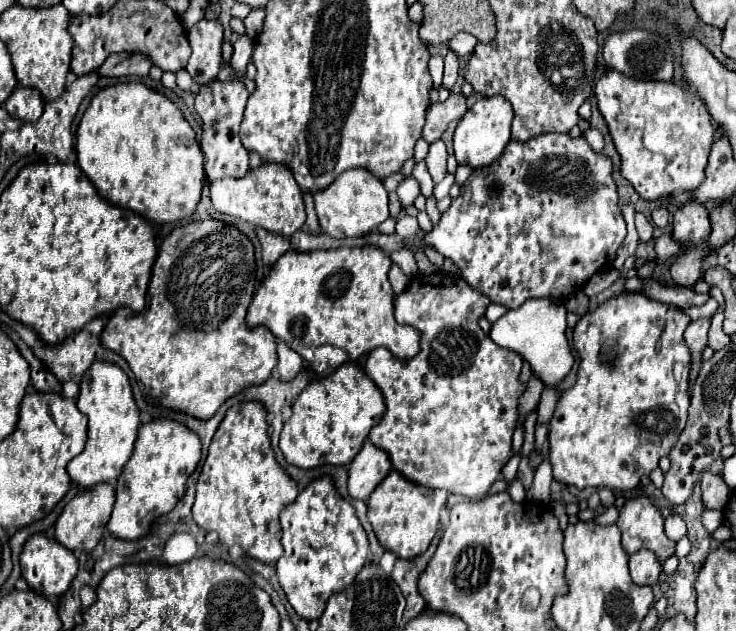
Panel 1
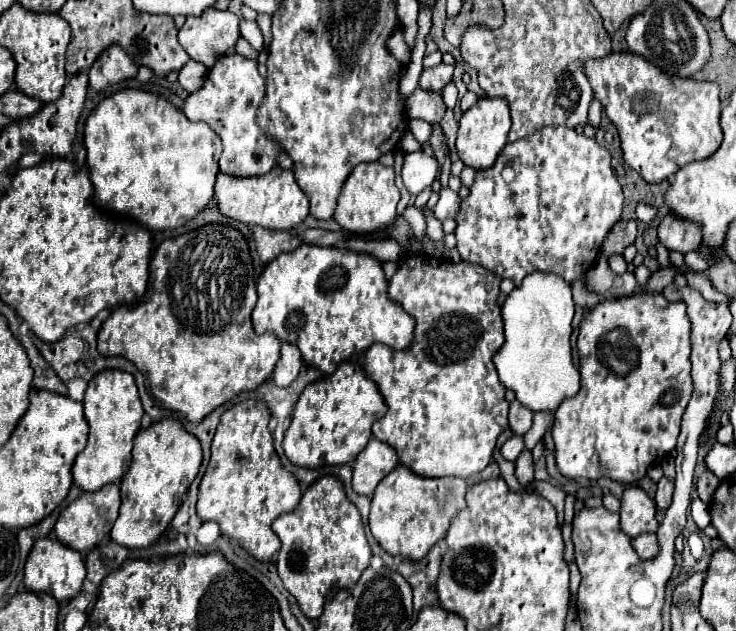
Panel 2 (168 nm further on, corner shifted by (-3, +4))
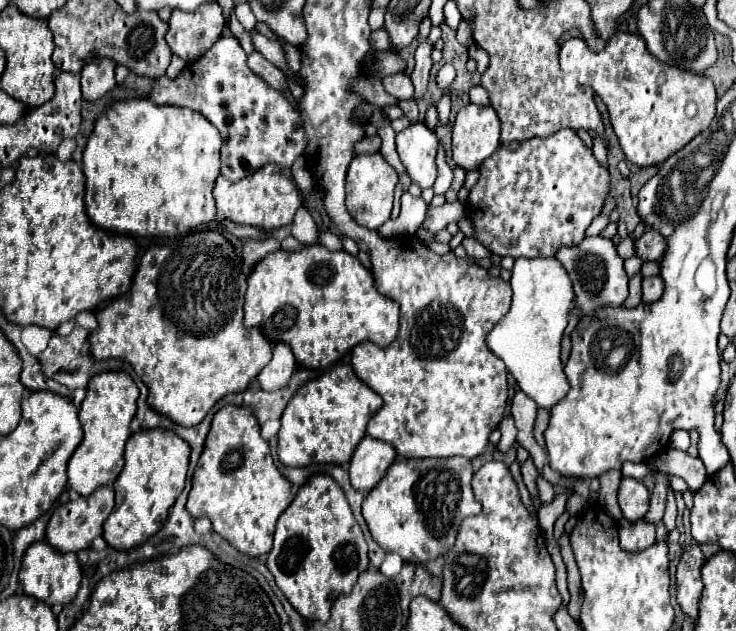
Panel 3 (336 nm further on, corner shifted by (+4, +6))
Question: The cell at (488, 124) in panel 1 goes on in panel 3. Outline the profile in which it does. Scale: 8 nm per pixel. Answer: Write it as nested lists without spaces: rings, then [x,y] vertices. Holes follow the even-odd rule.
[[[468,103],[452,127],[452,159],[462,169],[478,169],[500,145],[498,113],[490,105]]]

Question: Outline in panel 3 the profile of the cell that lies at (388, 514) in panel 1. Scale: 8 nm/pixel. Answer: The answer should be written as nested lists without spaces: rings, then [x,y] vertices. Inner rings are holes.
[[[396,459],[376,487],[368,491],[362,503],[362,515],[370,529],[372,539],[388,553],[398,553],[404,561],[426,563],[444,555],[456,539],[458,527],[466,517],[478,515],[482,509],[472,495],[470,487],[472,465],[468,459]]]

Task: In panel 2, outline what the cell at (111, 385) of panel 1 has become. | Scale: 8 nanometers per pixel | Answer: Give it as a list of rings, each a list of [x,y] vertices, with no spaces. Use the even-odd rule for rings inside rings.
[[[117,369],[101,371],[97,377],[93,377],[93,381],[89,381],[83,407],[89,421],[89,441],[73,463],[73,477],[75,485],[81,489],[97,491],[103,485],[121,481],[131,465],[133,439],[141,427],[143,417],[143,407],[133,375]]]

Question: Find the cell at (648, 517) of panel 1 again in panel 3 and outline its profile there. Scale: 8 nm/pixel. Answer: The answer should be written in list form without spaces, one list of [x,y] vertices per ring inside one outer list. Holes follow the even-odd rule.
[[[622,479],[620,491],[618,491],[618,503],[620,503],[624,519],[628,519],[630,523],[644,519],[648,511],[648,499],[650,499],[648,489],[640,481]]]

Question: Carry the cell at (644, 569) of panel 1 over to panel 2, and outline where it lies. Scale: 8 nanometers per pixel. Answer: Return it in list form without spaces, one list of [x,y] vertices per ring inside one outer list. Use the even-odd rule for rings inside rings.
[[[645,533],[633,539],[633,547],[641,559],[653,559],[659,553],[657,545],[657,535],[655,533]]]

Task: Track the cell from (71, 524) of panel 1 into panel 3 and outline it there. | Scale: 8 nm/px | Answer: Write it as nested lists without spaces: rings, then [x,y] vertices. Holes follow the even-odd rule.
[[[100,487],[88,497],[70,499],[68,503],[60,505],[52,513],[48,521],[48,529],[46,529],[46,541],[62,553],[68,553],[68,551],[76,553],[76,551],[90,547],[90,543],[102,535],[102,525],[108,519],[112,507],[114,507],[114,491],[110,487]]]

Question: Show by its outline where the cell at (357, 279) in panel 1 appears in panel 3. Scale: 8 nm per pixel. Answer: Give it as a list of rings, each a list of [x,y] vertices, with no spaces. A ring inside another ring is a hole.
[[[324,245],[290,253],[268,253],[248,277],[244,325],[262,327],[268,337],[288,343],[300,365],[308,369],[328,369],[362,341],[388,347],[396,339],[398,303],[384,295],[368,293],[374,293],[372,273],[354,255],[330,251]],[[286,317],[292,319],[282,325]]]

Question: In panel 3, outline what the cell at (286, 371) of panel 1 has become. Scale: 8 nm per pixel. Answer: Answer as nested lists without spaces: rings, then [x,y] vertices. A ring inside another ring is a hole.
[[[276,343],[272,361],[258,375],[260,387],[264,391],[276,391],[276,389],[286,387],[294,369],[296,369],[296,359],[294,359],[294,353],[290,351],[290,345]]]

